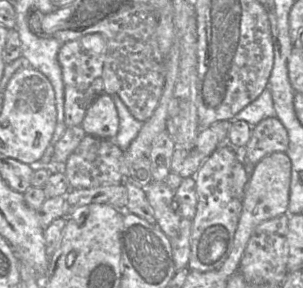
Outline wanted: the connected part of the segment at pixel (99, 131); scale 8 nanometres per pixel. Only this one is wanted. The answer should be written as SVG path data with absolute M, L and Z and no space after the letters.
M101 94L88 108L81 126L88 135L114 139L119 131L119 116L112 97Z

